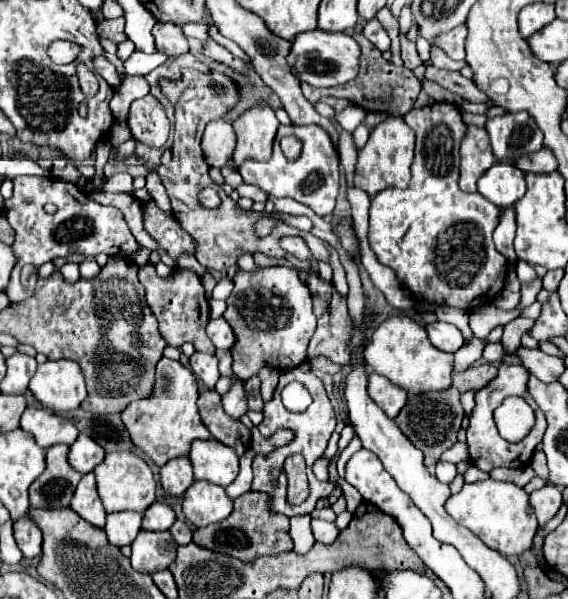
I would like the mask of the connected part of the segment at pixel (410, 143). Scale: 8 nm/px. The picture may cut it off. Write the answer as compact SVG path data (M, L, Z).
M393 115L379 123L369 133L369 141L359 151L359 165L355 165L355 187L369 193L369 197L377 195L387 187L407 189L411 181L411 163L413 163L413 147L415 147L415 133L405 125L401 115Z

